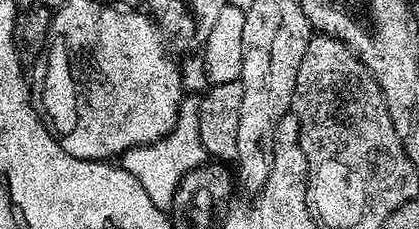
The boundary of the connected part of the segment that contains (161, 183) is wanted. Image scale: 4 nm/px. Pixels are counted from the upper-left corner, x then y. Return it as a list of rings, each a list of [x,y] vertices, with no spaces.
[[[182,98],[181,112],[177,114],[177,120],[161,138],[154,139],[152,143],[144,143],[141,147],[133,147],[120,156],[120,167],[131,173],[131,177],[135,177],[139,185],[143,185],[147,197],[151,197],[151,201],[155,201],[155,205],[162,209],[169,209],[169,206],[174,205],[183,176],[206,162],[203,141],[199,137],[198,106],[196,98]]]

